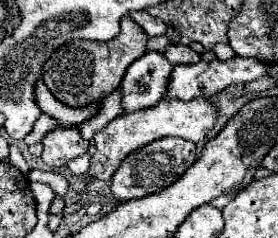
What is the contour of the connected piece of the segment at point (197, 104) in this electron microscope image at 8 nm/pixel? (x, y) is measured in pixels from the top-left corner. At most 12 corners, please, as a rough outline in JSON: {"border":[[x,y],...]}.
{"border":[[208,97],[162,99],[94,135],[90,173],[110,179],[154,139],[198,143],[214,129]]}

